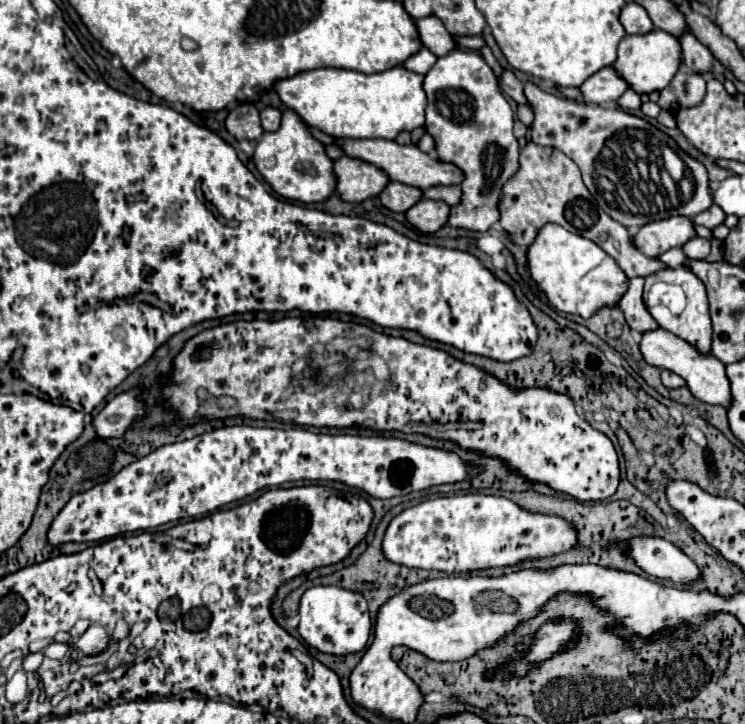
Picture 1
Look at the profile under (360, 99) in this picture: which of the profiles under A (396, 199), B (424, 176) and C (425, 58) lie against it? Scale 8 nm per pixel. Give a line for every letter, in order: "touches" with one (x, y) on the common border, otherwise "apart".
A: apart
B: touches (366, 138)
C: touches (413, 71)

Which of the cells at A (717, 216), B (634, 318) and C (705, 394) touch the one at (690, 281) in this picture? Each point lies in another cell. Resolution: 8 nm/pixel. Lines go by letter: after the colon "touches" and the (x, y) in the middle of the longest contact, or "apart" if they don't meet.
A: apart
B: touches (655, 320)
C: touches (684, 339)

